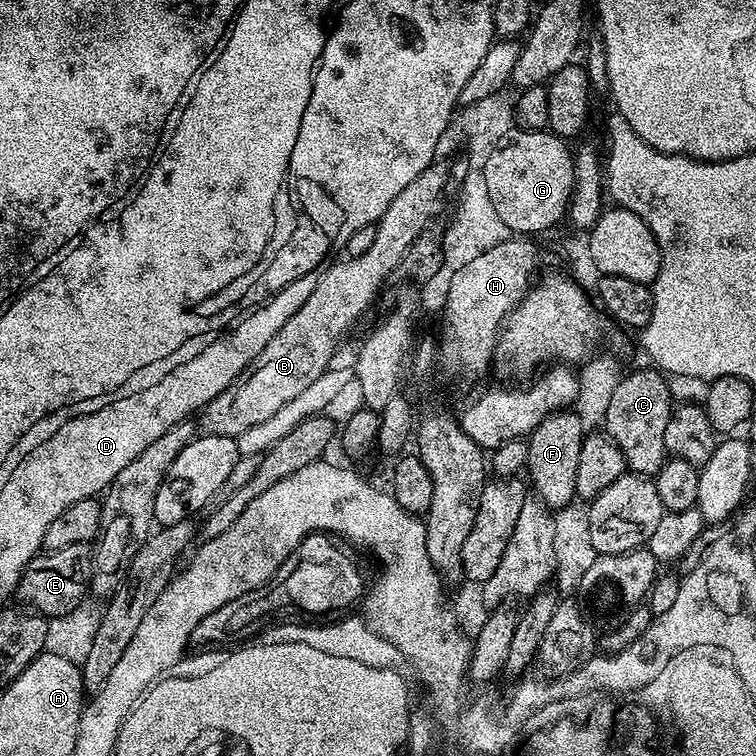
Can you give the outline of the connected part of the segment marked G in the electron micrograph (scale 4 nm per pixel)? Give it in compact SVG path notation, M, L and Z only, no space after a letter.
M516 128L505 134L500 138L497 146L490 153L490 158L486 161L485 166L485 178L487 183L487 189L490 190L491 201L494 202L495 211L497 211L500 218L505 222L512 234L536 234L532 232L544 232L547 228L552 228L561 219L565 219L568 205L572 203L572 189L576 186L576 175L574 174L574 152L570 147L568 149L569 141L563 136L556 135L551 130L545 130L543 132L527 132L521 128Z

